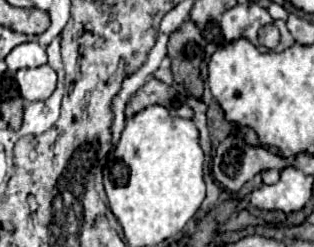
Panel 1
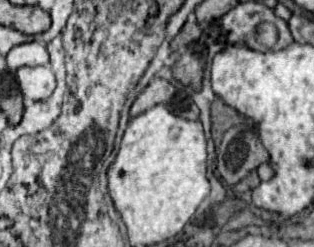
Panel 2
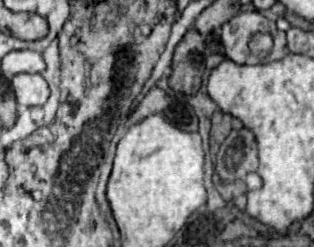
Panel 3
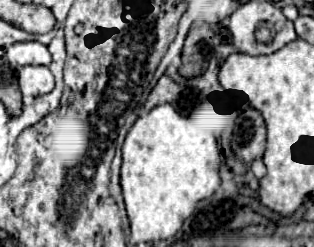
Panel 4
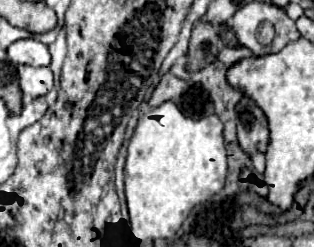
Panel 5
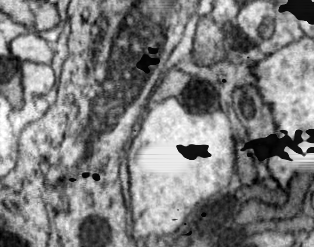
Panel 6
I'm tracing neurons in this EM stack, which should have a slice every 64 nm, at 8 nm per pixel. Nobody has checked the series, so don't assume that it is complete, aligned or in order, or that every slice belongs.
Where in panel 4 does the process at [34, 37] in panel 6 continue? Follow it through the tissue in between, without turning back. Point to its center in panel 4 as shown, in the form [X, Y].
[33, 53]

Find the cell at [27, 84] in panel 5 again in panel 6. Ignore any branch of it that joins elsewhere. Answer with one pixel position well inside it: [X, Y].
[37, 79]

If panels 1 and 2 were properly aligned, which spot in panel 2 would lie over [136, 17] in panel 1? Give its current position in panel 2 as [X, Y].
[136, 17]

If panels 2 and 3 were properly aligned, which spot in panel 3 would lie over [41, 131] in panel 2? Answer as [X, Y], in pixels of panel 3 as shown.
[35, 139]

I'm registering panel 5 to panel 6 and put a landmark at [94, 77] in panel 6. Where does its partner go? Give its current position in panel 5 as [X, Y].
[92, 79]

